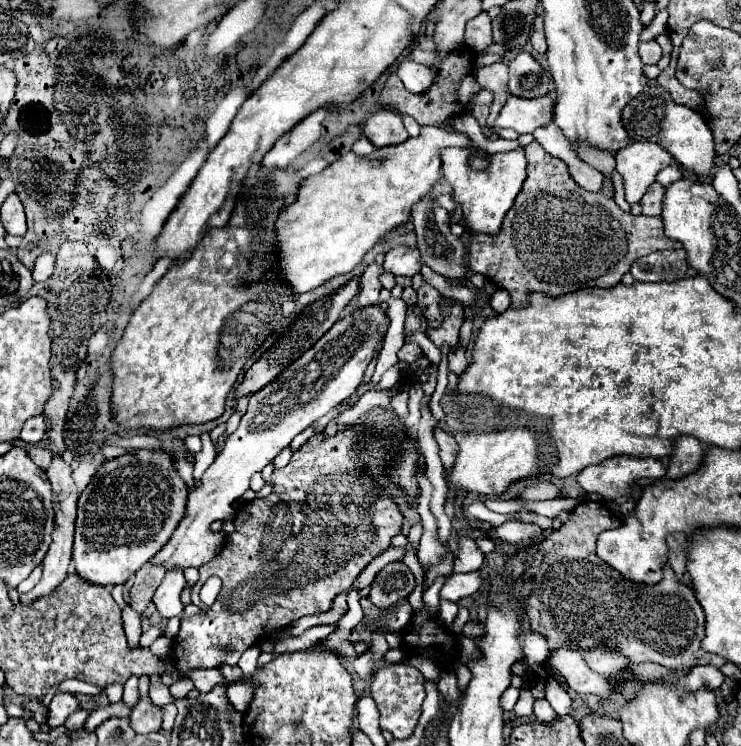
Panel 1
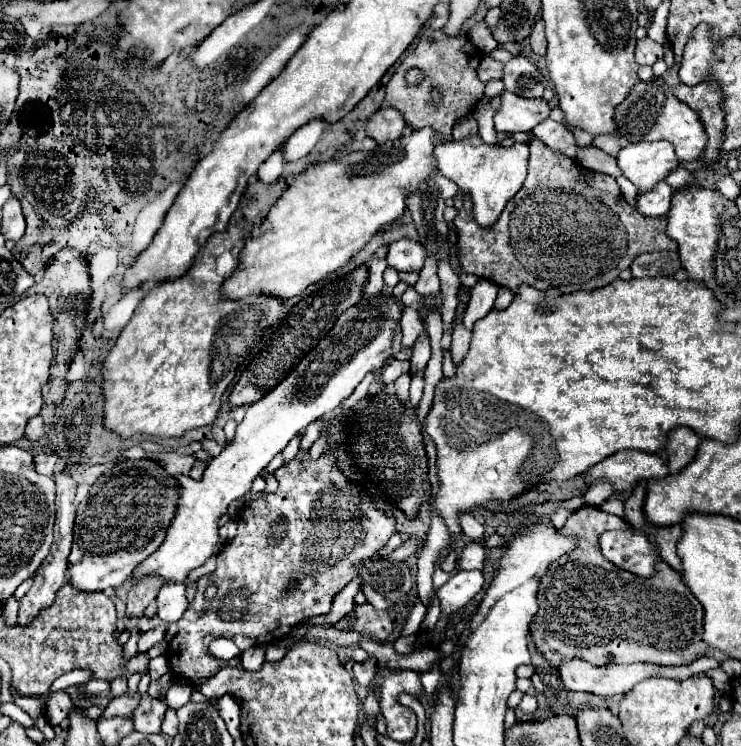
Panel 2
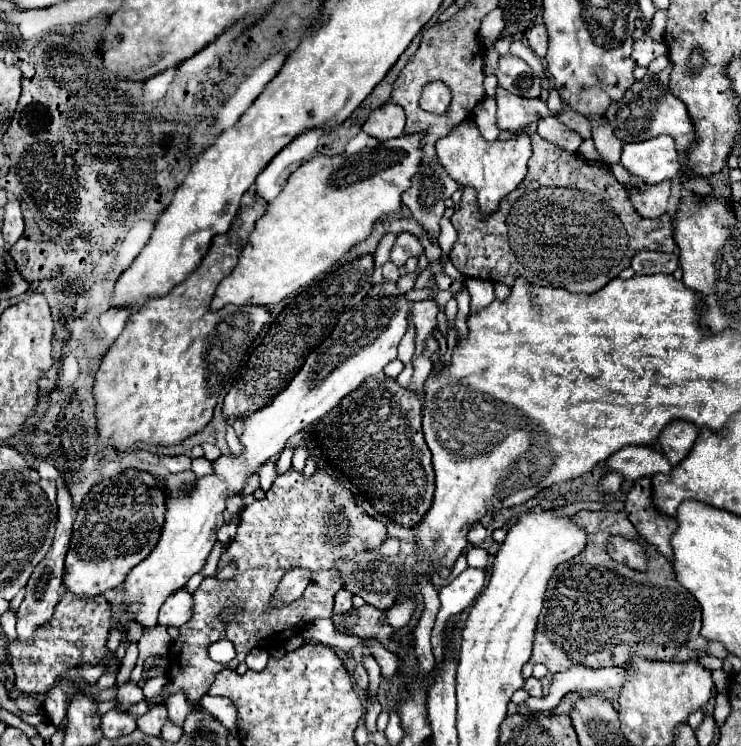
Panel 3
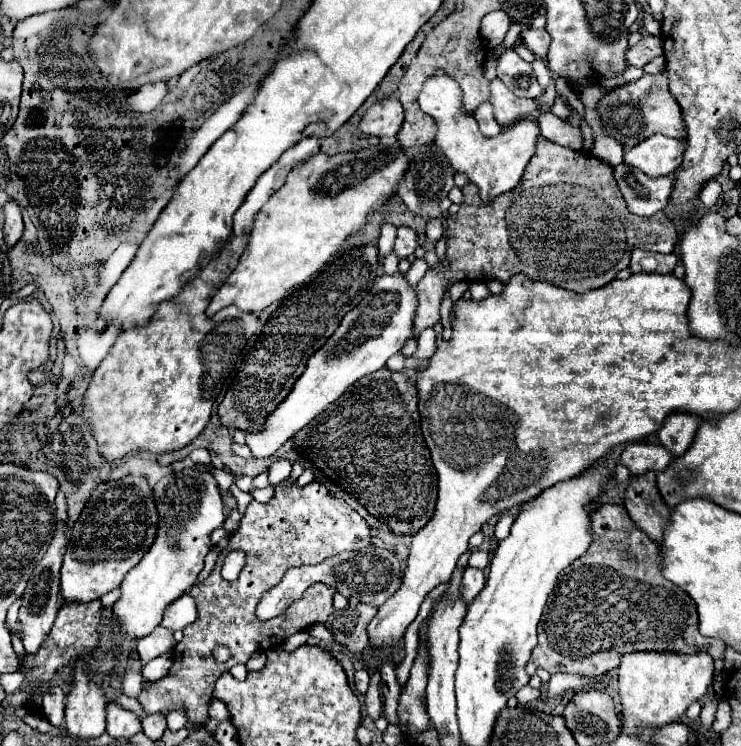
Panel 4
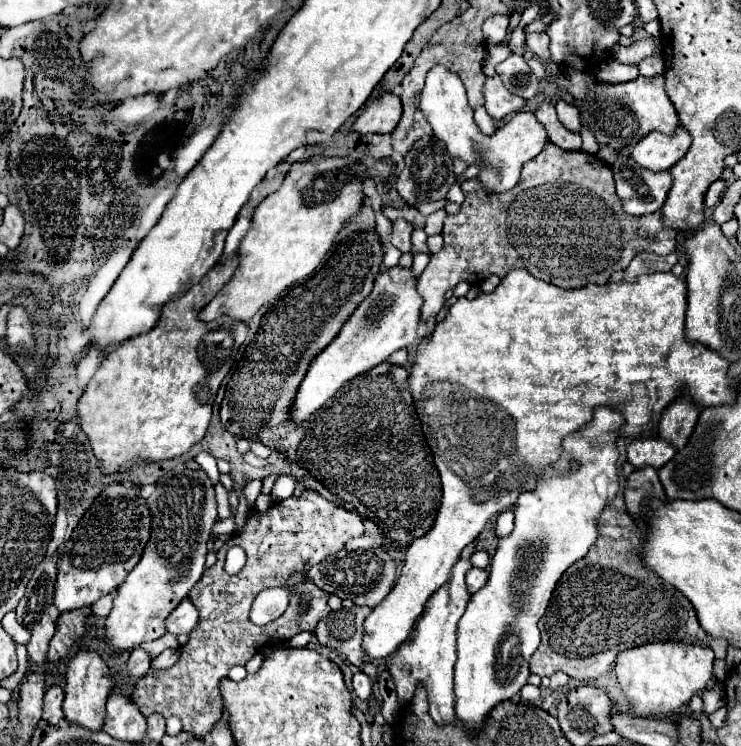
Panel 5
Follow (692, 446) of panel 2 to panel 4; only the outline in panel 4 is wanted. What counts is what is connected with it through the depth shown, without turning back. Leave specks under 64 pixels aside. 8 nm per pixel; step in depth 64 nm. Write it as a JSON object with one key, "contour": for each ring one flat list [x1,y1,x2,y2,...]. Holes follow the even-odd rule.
{"contour":[[676,412,664,420,664,426,658,430,660,444,674,456,682,456,694,440,694,434,700,426,700,420,692,414]]}

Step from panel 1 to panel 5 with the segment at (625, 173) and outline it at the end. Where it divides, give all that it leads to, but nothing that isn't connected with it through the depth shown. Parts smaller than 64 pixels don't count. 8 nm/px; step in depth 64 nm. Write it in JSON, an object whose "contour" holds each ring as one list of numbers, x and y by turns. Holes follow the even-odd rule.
{"contour":[[682,126,674,136,650,132,644,140,640,140,640,144,634,146,634,150,630,152,630,160,652,172,666,172,688,152,690,142,692,138]]}

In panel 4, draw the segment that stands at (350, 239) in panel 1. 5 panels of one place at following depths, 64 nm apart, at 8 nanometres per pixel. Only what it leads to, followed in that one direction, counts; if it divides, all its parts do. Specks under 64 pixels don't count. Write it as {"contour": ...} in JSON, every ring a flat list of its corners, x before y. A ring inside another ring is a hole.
{"contour":[[378,144,374,148,360,150,358,154,356,152,344,152,334,156,316,154,306,162,294,166,286,178,286,184,260,208,254,220,254,228,250,232,248,246,240,256,238,266,220,286,206,314,214,316,218,310,230,304,238,306,244,312,260,312,270,304,290,296,296,288,314,280,320,274,320,270,330,262,330,258,342,248,342,244,350,236,364,230,368,214,378,204,388,204,396,198,396,188,400,180,404,180,404,172,408,170,408,164,410,160,400,144,392,144,392,146]]}

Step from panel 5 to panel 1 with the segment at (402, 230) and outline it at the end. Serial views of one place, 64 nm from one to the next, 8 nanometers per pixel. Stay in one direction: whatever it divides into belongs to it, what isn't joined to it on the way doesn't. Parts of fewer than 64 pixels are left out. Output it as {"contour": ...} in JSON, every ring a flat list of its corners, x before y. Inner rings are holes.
{"contour":[[398,246,386,254,382,268,384,272,390,272,392,276,414,276,418,274,420,264,422,264,422,258,418,250]]}

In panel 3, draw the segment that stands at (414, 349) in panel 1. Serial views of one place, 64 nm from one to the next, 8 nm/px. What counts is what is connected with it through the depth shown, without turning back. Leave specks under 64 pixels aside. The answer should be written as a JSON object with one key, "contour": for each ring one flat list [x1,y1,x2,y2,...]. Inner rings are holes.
{"contour":[[376,284,360,304,340,316,334,332,320,344,320,348,316,348,306,358,290,384,282,392,278,392,270,404,244,418,244,428,240,436,244,452,220,456,220,476,218,472,214,472,210,476,196,478,188,470,168,474,164,478,168,486,168,502,160,542,148,554,148,558,132,568,126,578,124,604,142,604,136,622,146,628,156,626,156,616,166,596,184,588,188,578,204,566,212,546,216,544,216,530,224,524,222,514,226,510,226,498,242,494,246,480,252,474,258,474,258,468,264,462,278,456,284,450,288,438,292,438,302,428,310,428,316,420,338,406,344,396,356,390,368,376,382,372,384,366,396,358,398,342,406,334,408,314,410,304,398,292,396,284]]}

